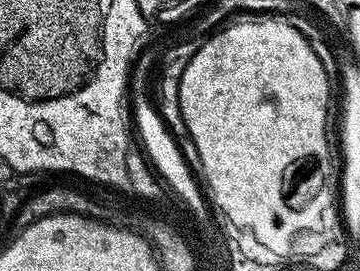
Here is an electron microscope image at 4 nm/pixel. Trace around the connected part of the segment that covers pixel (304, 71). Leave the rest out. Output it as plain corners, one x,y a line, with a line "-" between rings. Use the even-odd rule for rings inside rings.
258,16
255,22
234,22
223,25
213,31
199,45
198,51
188,60
188,68
184,68
184,76
180,80
180,112
184,116
184,124
188,124
188,132
196,144
196,152
200,152
202,175
206,177
205,189
213,203
221,203
227,213
241,223
252,224
251,230
257,240
264,243
264,248
275,250
278,254
286,254
290,250
290,237
298,230
312,232
320,236
320,240
329,242
340,230
340,210
334,206
334,190
336,194
336,178
330,175
332,159
329,156
328,140
325,132
325,117
332,113
330,107
330,90
332,84
325,74
316,52
312,52
309,37
301,34
296,27
282,16

